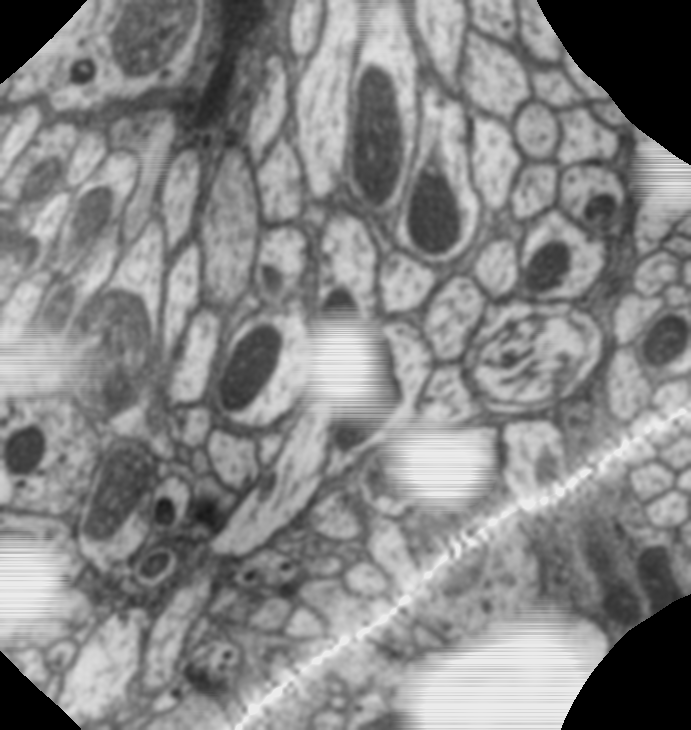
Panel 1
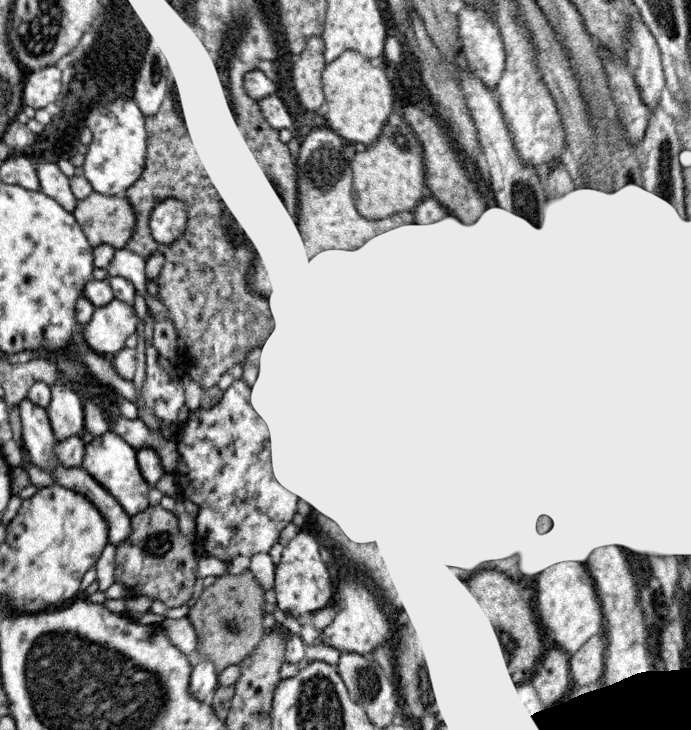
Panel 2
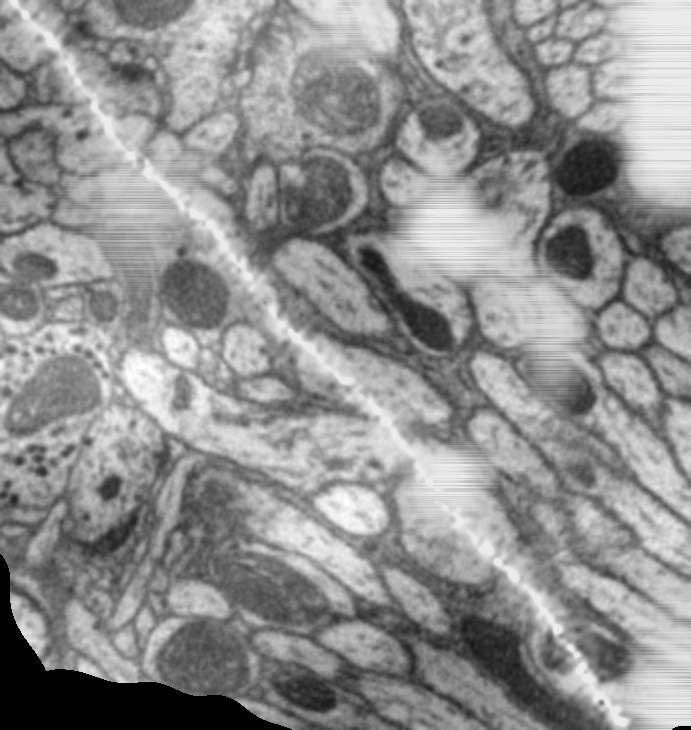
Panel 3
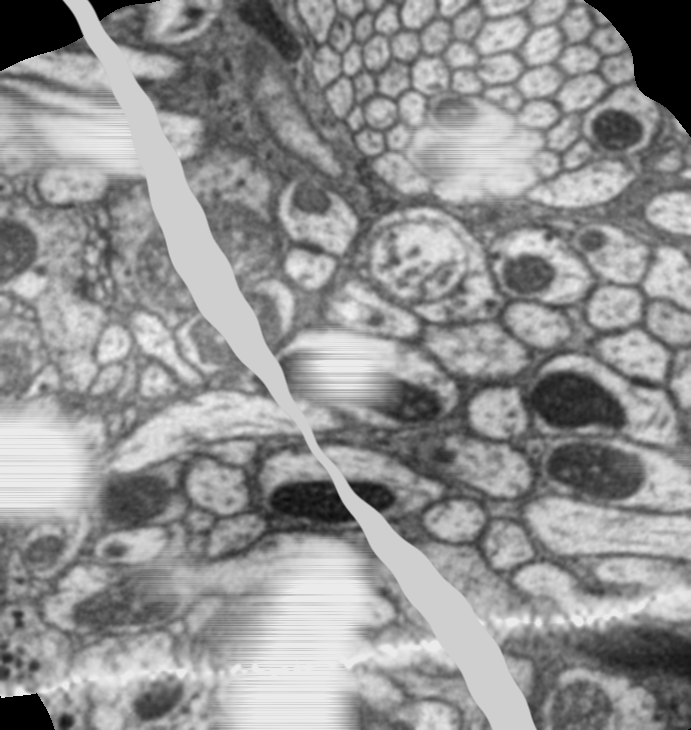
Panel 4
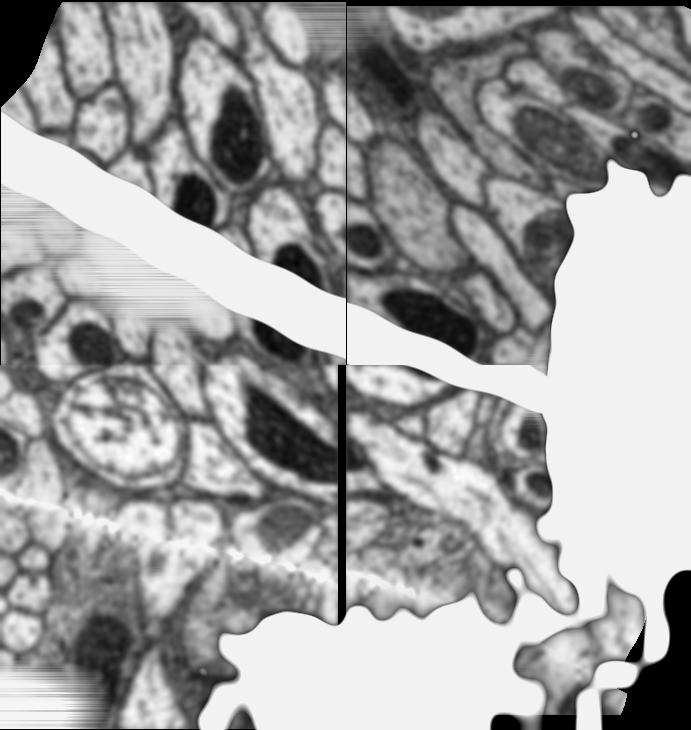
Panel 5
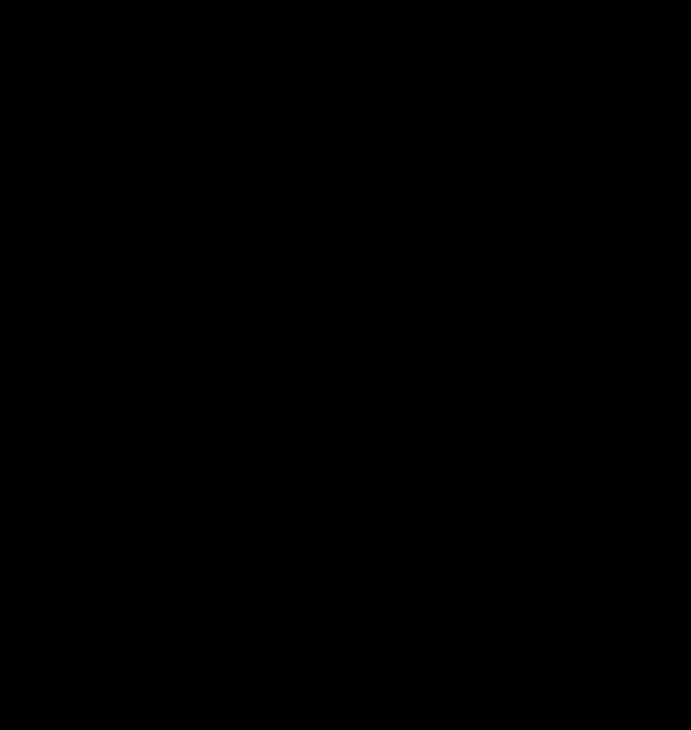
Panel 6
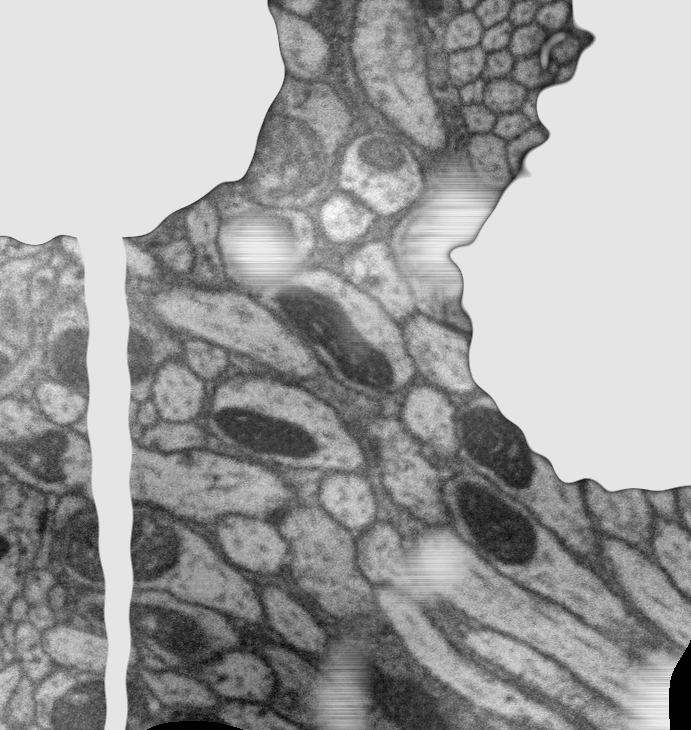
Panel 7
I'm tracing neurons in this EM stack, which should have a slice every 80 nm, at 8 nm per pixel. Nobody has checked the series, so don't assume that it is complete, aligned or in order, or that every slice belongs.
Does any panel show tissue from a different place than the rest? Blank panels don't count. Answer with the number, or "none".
2

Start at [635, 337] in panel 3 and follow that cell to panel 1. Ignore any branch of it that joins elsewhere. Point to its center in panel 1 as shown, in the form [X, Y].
[534, 192]

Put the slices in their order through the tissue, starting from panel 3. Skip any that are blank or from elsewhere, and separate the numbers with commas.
3, 7, 4, 1, 5

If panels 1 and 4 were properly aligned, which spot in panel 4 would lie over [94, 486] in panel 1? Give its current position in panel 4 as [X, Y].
[117, 629]

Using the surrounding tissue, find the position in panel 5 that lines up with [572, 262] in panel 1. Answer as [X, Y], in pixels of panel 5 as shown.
[68, 347]

